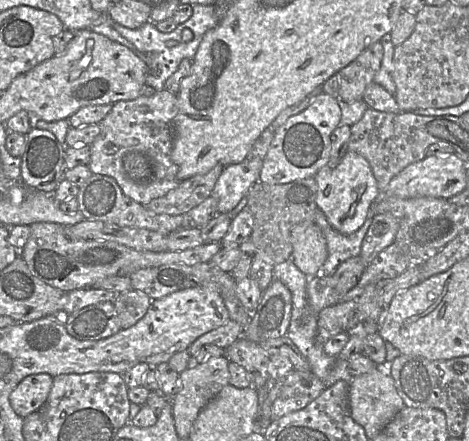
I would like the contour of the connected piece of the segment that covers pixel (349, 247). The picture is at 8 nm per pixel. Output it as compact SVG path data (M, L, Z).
M321 209L316 210L315 223L321 229L327 244L328 256L320 273L334 274L338 266L345 260L360 256L364 237L372 223L374 214L369 214L364 224L352 234L342 234L335 230Z

